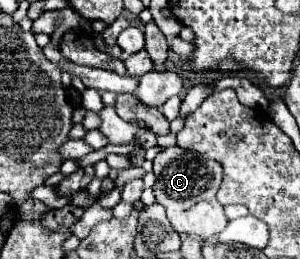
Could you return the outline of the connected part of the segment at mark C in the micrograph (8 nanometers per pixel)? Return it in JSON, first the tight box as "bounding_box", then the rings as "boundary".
{"bounding_box":[154,147,228,239],"boundary":[[[168,147],[154,159],[154,175],[156,175],[156,201],[166,207],[168,221],[178,233],[198,235],[200,239],[208,239],[218,235],[228,225],[228,217],[224,215],[224,207],[216,199],[216,191],[222,183],[222,165],[218,161],[210,161],[196,151],[186,151],[180,147]]]}

